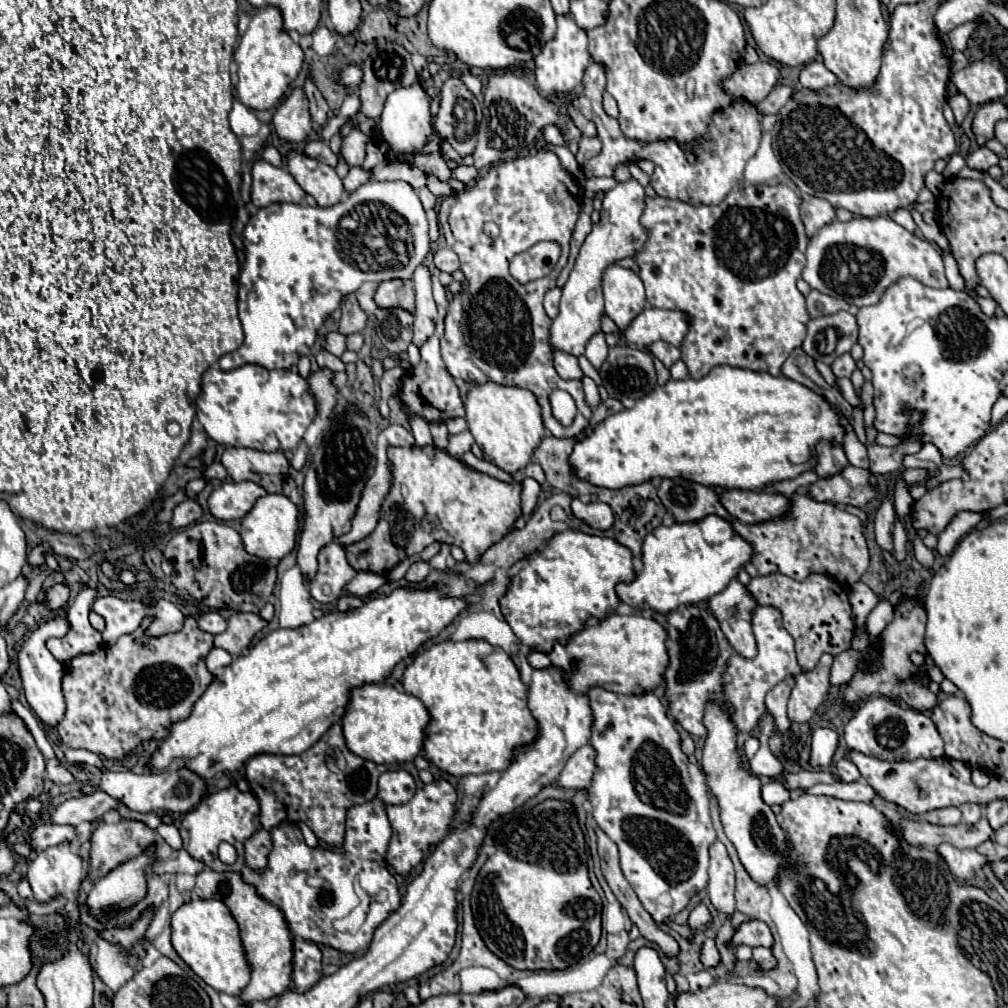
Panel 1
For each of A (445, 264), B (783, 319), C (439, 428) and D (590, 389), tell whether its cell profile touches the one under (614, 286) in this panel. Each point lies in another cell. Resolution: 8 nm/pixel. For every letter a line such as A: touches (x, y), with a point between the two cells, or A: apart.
A: apart
B: touches (644, 287)
C: apart
D: apart

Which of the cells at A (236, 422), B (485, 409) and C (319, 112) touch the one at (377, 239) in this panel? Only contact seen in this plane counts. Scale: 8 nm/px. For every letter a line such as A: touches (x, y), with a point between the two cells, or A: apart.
A: touches (250, 363)
B: apart
C: apart

